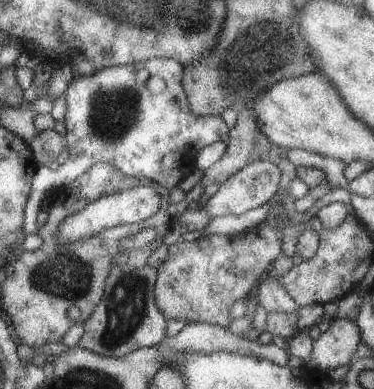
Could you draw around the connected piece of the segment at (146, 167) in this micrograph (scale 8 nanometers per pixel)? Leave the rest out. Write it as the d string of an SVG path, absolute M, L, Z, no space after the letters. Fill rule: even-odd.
M153 58L141 64L103 68L86 77L73 76L65 92L66 115L63 121L69 157L56 170L50 169L47 165L40 165L35 173L31 195L29 195L29 201L23 211L23 234L25 237L36 233L38 229L35 224L36 216L41 209L44 194L54 187L69 185L80 175L88 172L96 163L110 163L124 176L147 178L160 183L167 189L173 189L185 177L189 177L195 169L198 169L196 159L204 147L215 142L228 141L231 129L227 127L227 123L221 119L220 115L204 114L200 116L192 110L188 93L184 88L184 68L185 66L177 59ZM155 75L158 75L166 83L164 90L158 94L151 93L147 87L149 79Z

